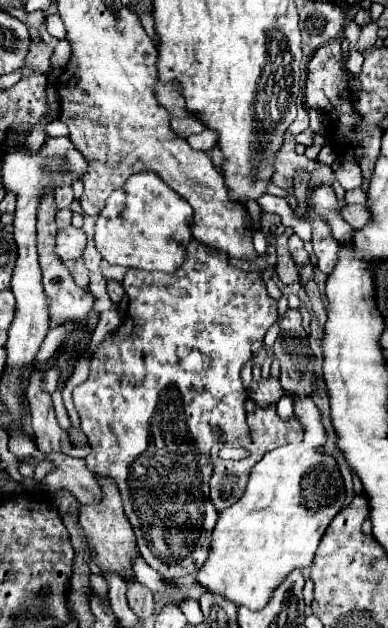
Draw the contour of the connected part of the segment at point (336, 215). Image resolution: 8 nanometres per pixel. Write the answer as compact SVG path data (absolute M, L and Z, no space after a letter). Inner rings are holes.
M329 186L315 188L311 192L311 206L329 224L329 228L331 228L331 232L333 232L333 236L335 236L337 242L341 242L341 238L349 238L349 234L353 232L353 228L343 222L339 202L335 198L335 192Z

